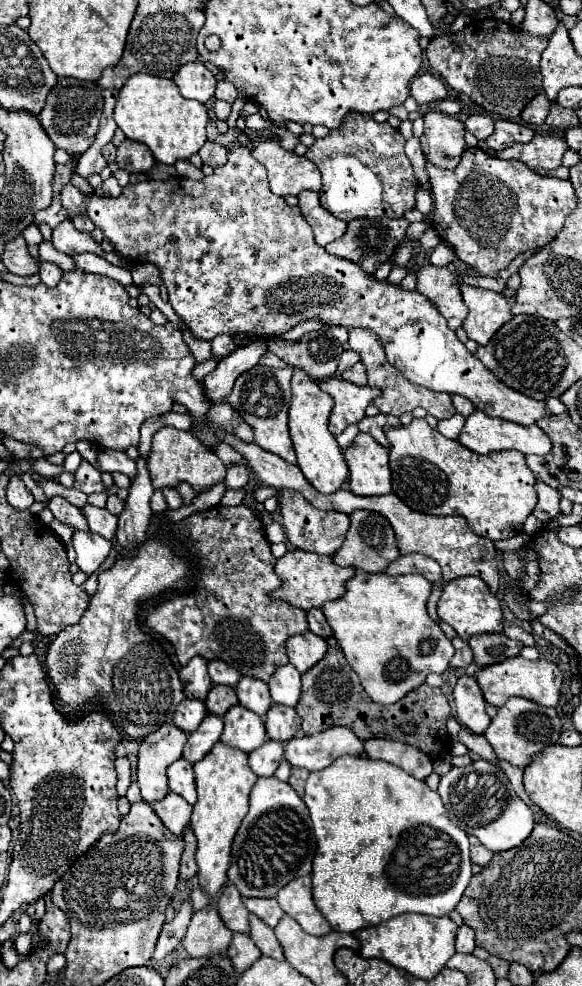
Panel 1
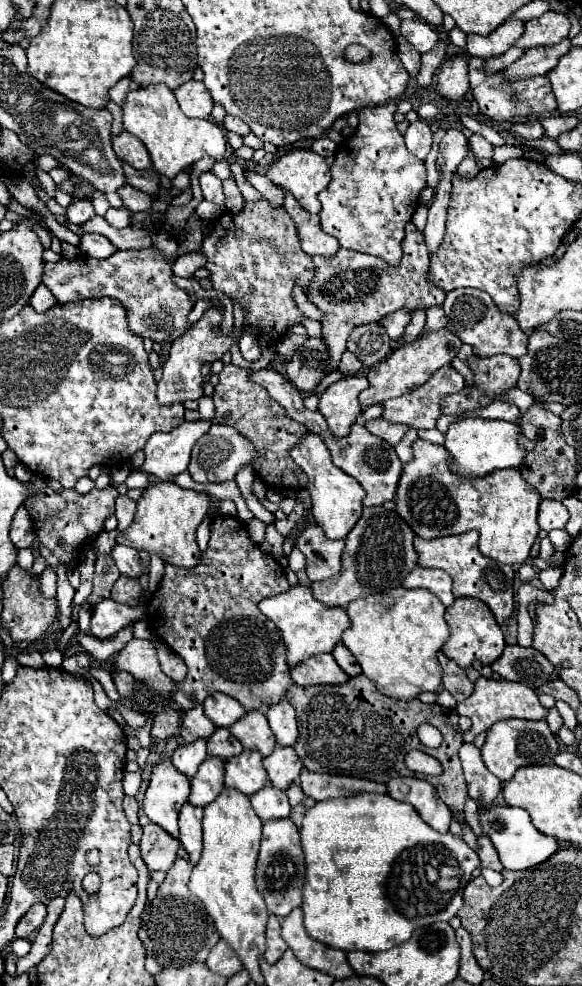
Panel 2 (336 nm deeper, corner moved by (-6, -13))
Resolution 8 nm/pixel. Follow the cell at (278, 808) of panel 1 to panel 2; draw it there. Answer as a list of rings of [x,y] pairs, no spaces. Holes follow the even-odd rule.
[[[289,817],[269,819],[267,823],[263,823],[261,851],[255,867],[255,885],[265,899],[269,913],[277,917],[287,917],[295,907],[301,907],[303,881],[305,881],[305,855],[299,841],[299,829]]]

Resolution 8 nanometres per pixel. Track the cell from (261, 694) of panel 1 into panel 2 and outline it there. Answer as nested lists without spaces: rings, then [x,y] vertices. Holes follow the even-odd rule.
[[[247,711],[239,721],[235,721],[235,725],[231,725],[231,733],[239,737],[243,747],[257,749],[263,757],[267,757],[275,747],[275,737],[263,711]]]

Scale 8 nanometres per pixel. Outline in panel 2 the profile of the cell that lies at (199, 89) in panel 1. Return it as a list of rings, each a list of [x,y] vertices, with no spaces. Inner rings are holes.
[[[201,81],[183,83],[179,89],[175,89],[175,97],[177,97],[177,101],[179,101],[179,105],[187,117],[209,119],[213,99]]]

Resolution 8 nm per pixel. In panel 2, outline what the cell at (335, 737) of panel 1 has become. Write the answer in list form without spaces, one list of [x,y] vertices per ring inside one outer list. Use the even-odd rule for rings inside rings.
[[[303,769],[299,775],[299,783],[307,797],[315,801],[325,801],[333,797],[351,797],[357,793],[387,793],[383,783],[373,783],[367,779],[347,777],[347,775],[329,775],[329,773],[313,773]]]

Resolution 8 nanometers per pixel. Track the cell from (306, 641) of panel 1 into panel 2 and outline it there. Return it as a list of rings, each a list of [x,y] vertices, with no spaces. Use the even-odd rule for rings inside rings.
[[[331,653],[313,655],[299,665],[291,667],[291,677],[297,685],[309,687],[309,685],[337,685],[349,679],[349,675],[333,661]]]

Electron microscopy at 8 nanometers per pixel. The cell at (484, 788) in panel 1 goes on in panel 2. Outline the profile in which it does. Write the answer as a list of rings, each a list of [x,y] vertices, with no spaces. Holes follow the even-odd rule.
[[[493,803],[489,807],[479,809],[479,823],[481,823],[483,835],[487,835],[491,839],[491,843],[495,845],[505,869],[519,871],[519,869],[539,865],[543,861],[547,861],[547,857],[551,857],[551,853],[555,853],[559,849],[559,843],[553,837],[547,837],[541,831],[537,831],[531,823],[529,813],[519,809],[519,807]]]

